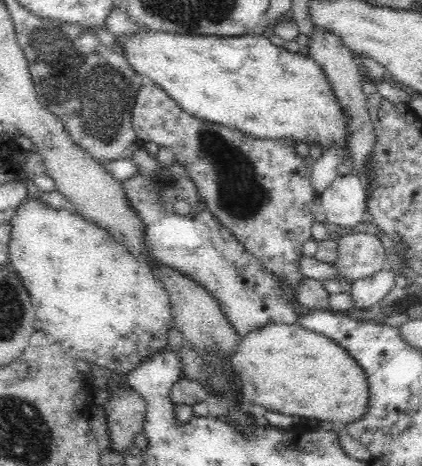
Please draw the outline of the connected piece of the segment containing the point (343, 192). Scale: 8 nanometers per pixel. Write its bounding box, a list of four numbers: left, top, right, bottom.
[320,175,367,228]

